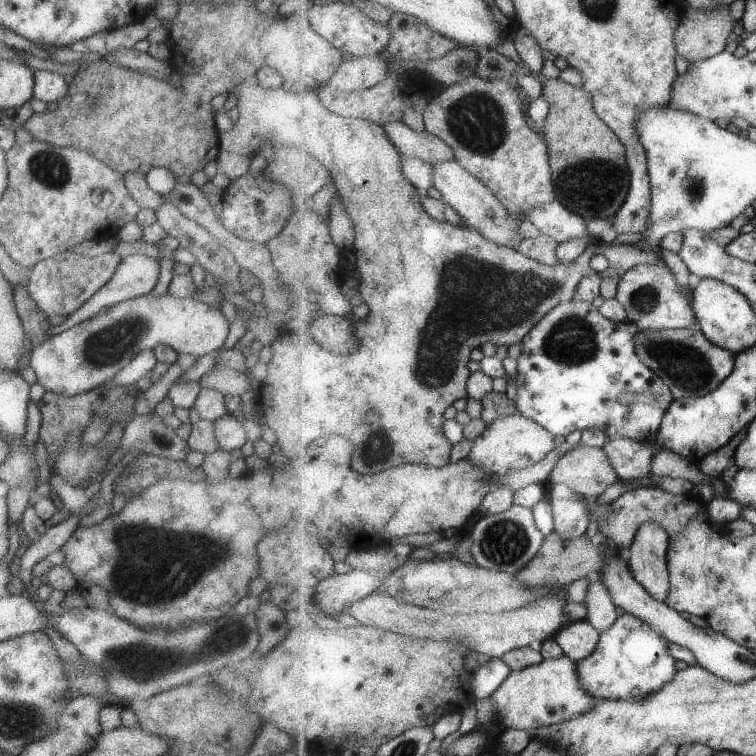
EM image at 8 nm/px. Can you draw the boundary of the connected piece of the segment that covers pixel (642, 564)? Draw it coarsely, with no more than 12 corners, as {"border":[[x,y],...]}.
{"border":[[653,520],[628,550],[634,577],[664,603],[671,590],[671,536]]}

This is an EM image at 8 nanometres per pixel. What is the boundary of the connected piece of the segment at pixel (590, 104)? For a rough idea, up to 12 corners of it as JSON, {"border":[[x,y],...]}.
{"border":[[536,75],[556,200],[613,220],[632,187],[627,147],[592,93]]}

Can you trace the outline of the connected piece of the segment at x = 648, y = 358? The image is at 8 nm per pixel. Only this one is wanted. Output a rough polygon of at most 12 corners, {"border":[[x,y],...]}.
{"border":[[699,327],[642,329],[636,351],[675,398],[702,397],[736,355]]}

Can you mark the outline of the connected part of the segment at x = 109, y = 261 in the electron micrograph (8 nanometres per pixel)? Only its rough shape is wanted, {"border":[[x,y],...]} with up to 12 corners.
{"border":[[63,251],[29,268],[25,288],[47,316],[70,315],[119,264]]}

